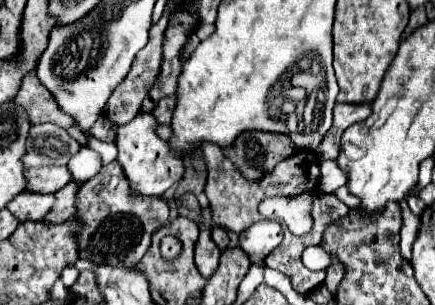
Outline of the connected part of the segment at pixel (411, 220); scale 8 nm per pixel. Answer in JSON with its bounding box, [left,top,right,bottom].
[401,201,419,261]

